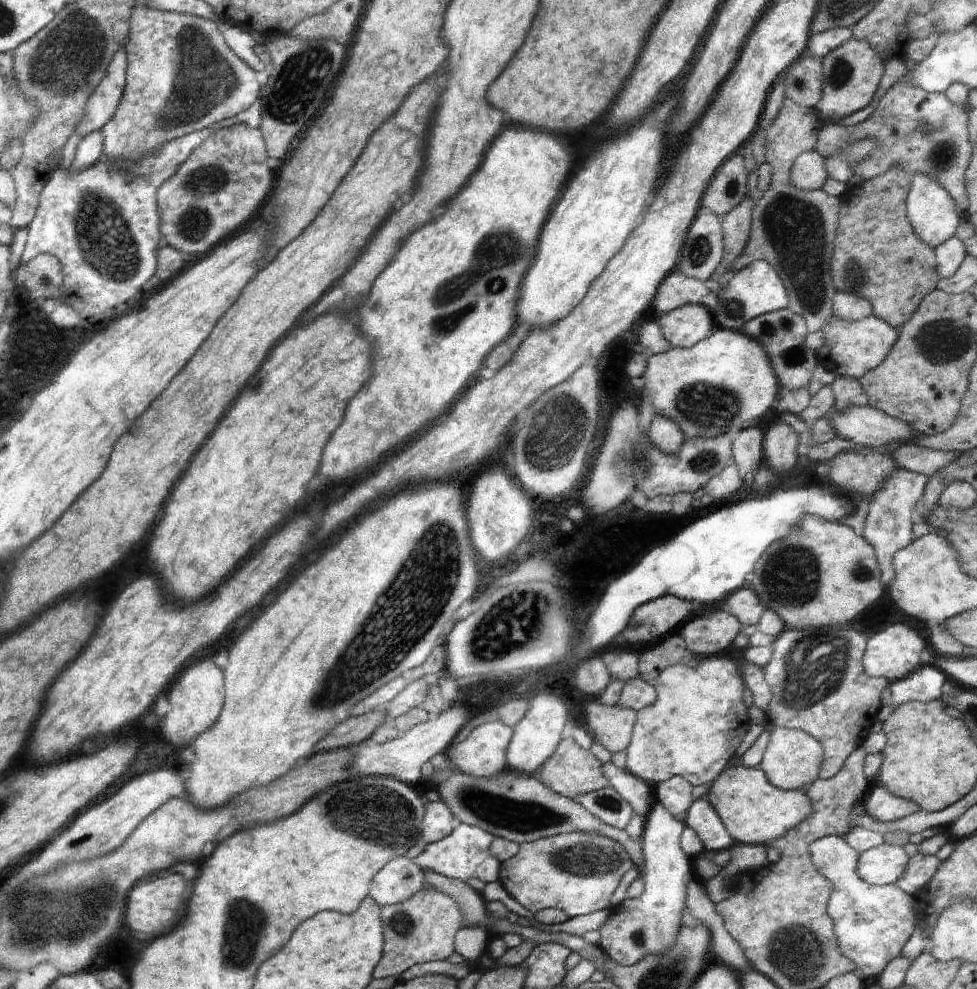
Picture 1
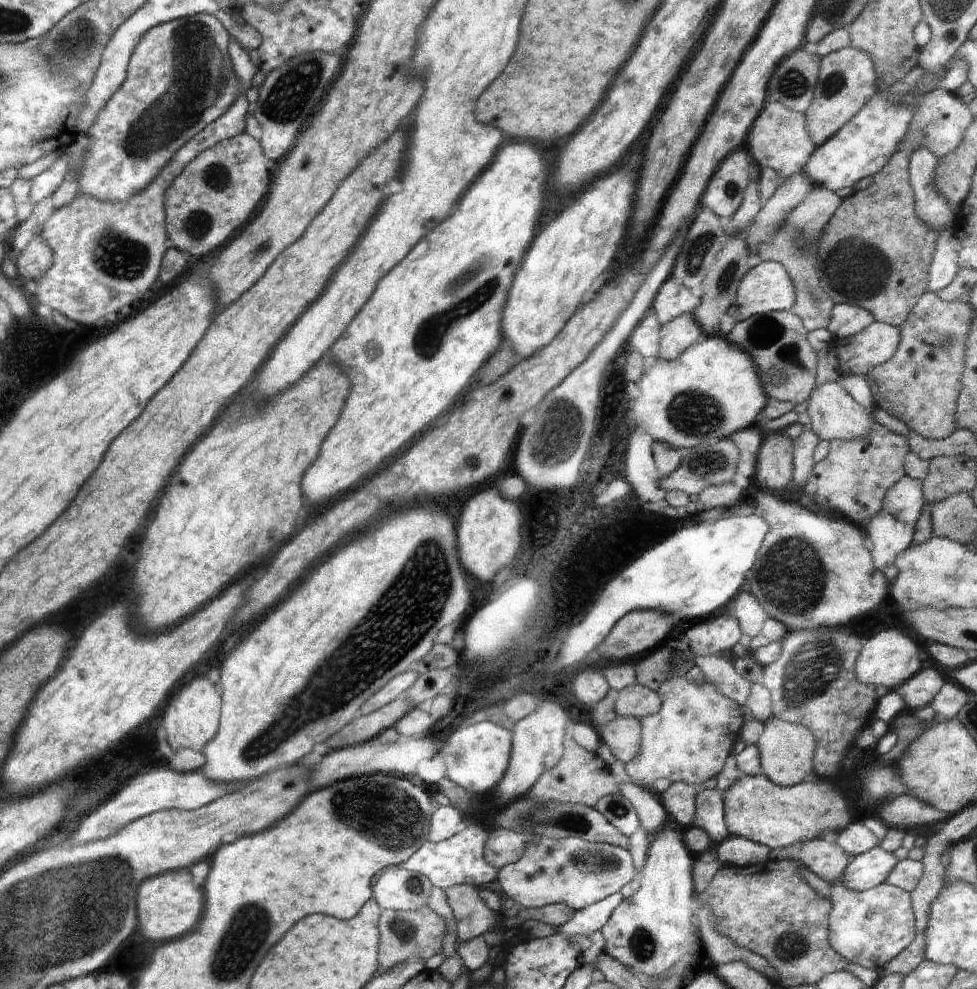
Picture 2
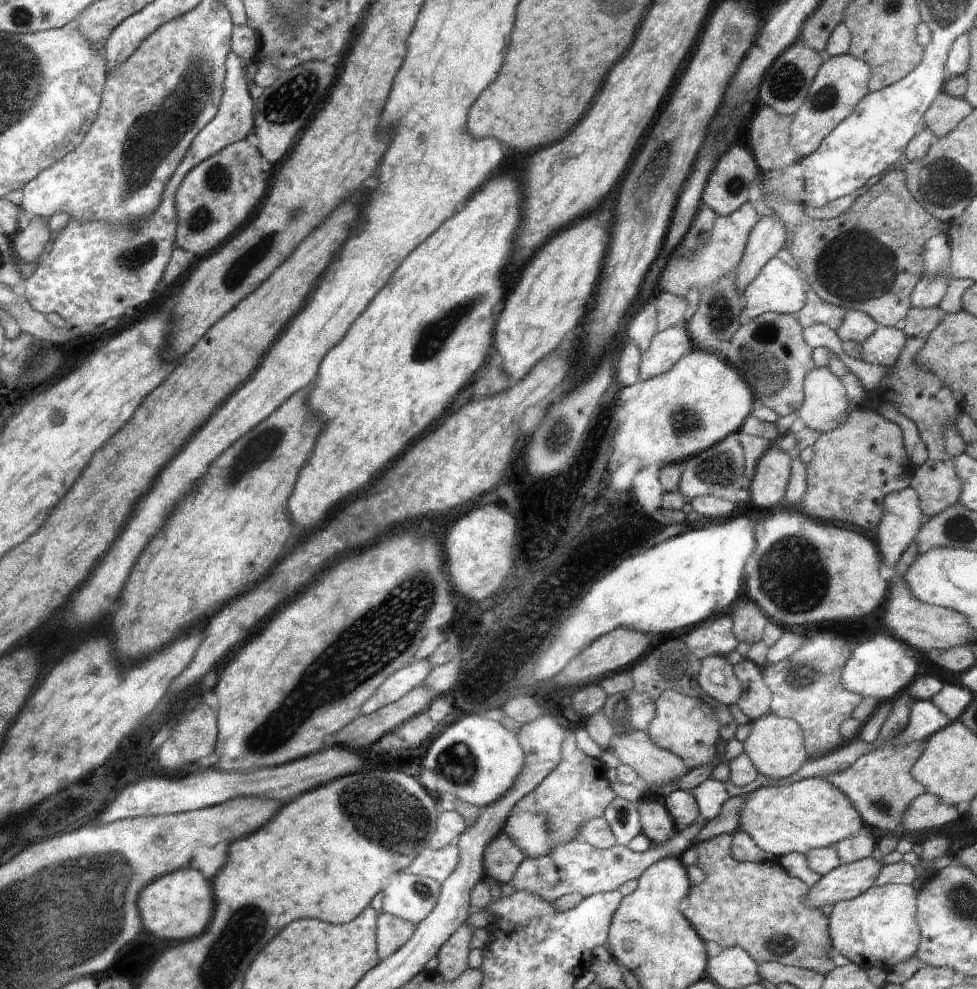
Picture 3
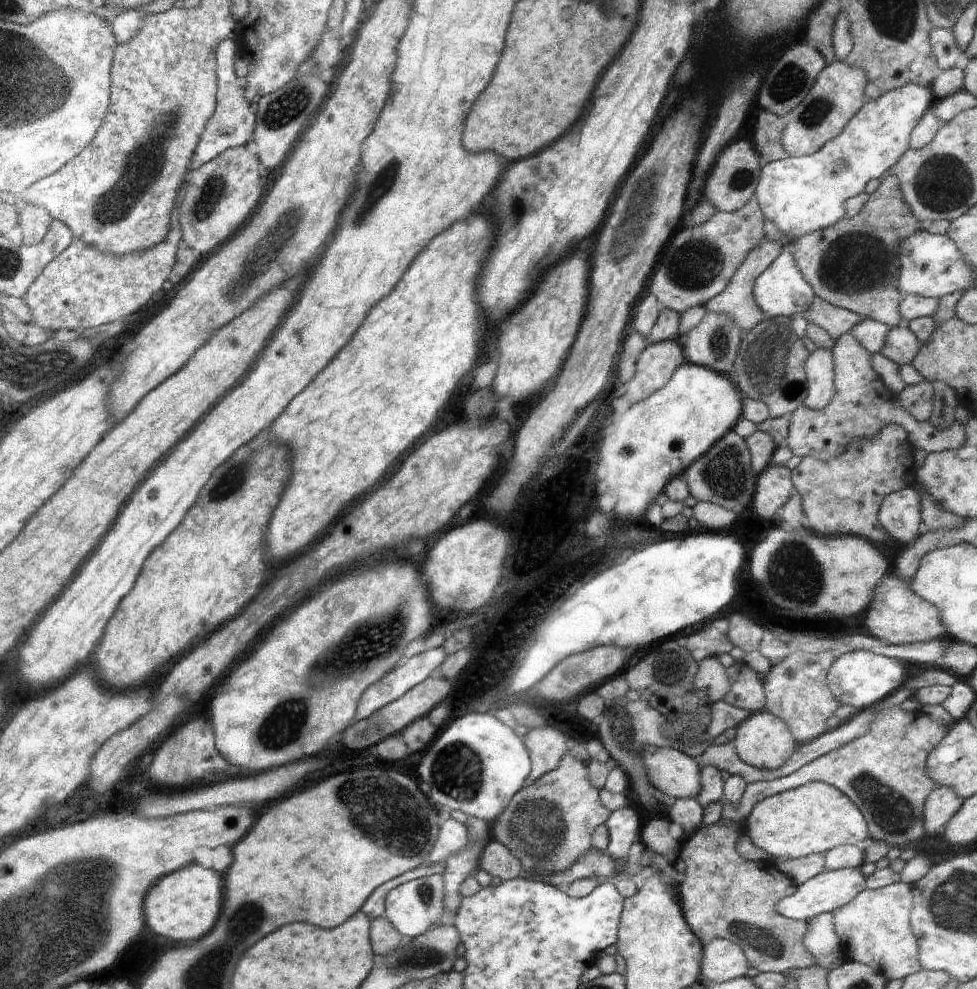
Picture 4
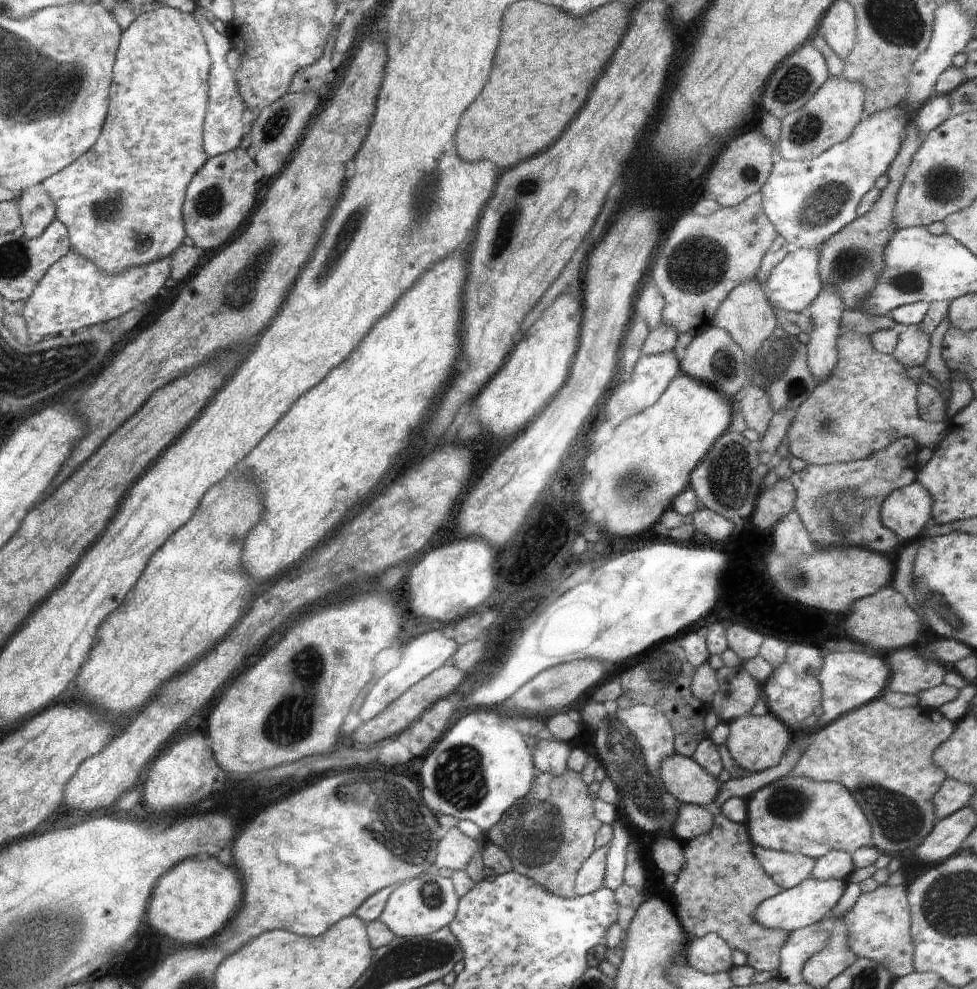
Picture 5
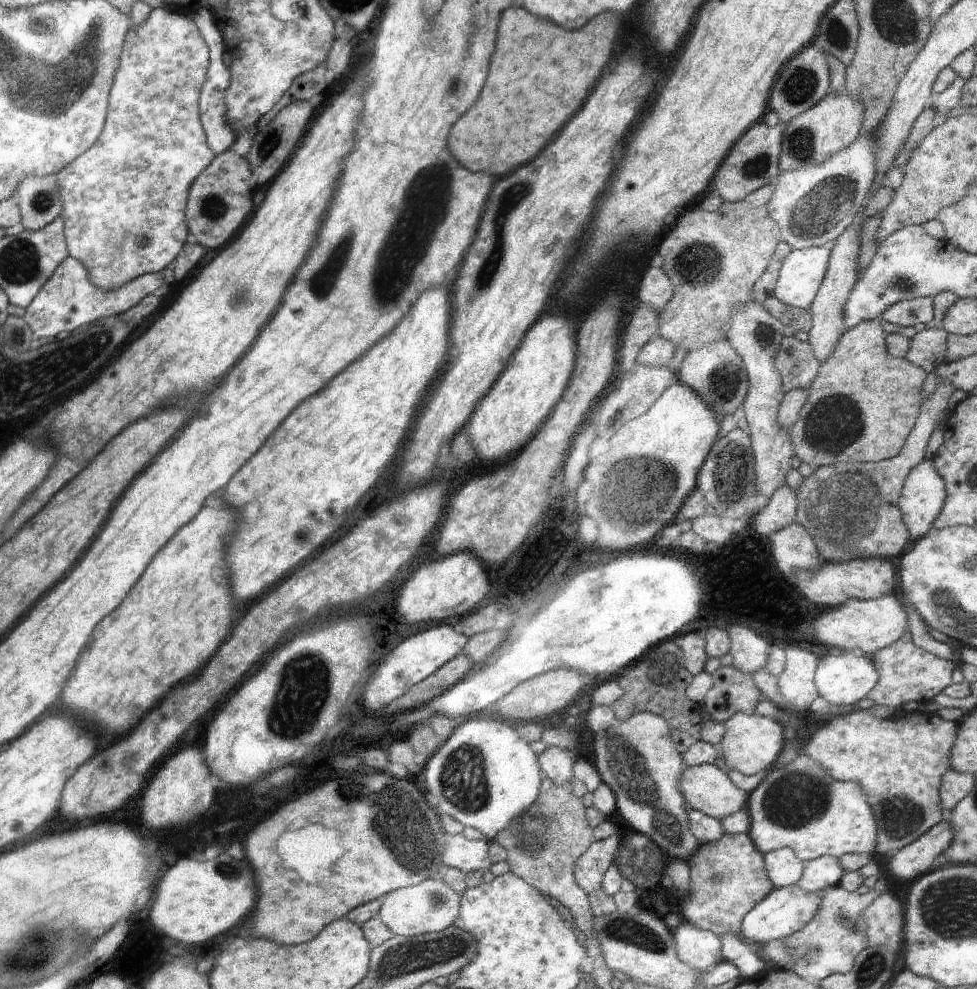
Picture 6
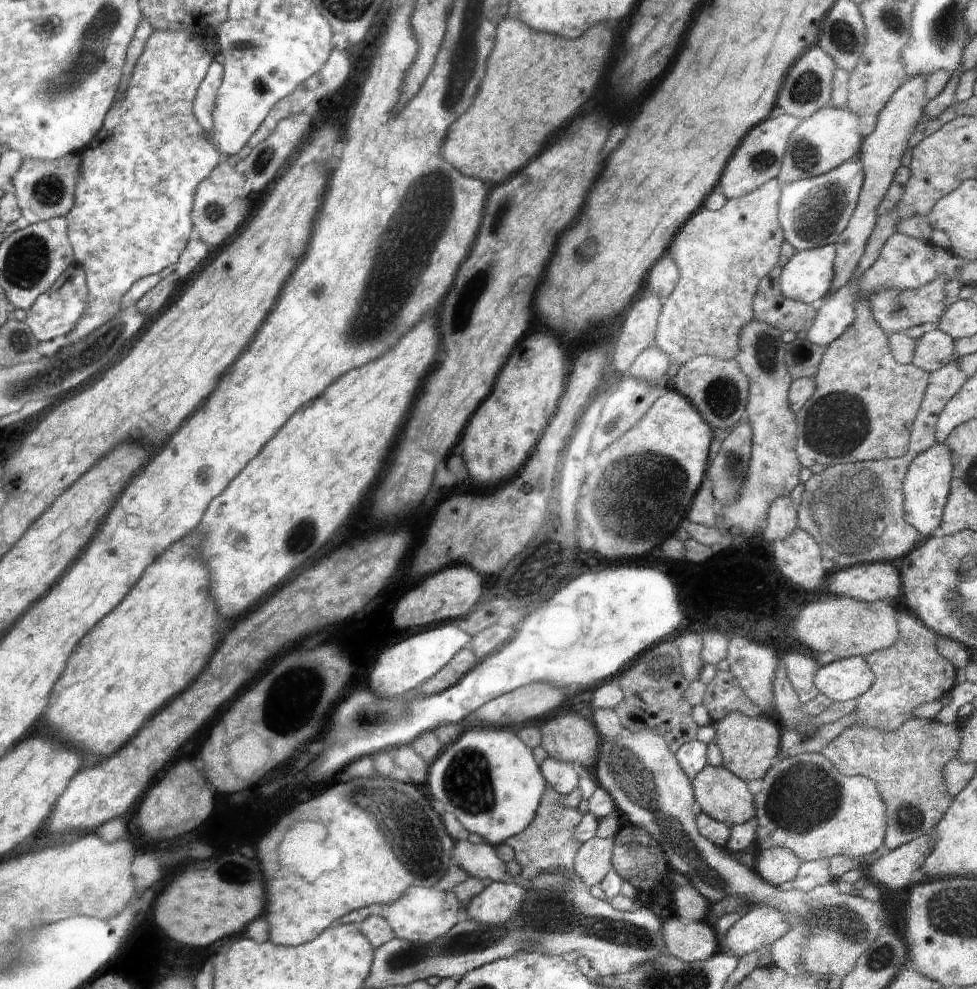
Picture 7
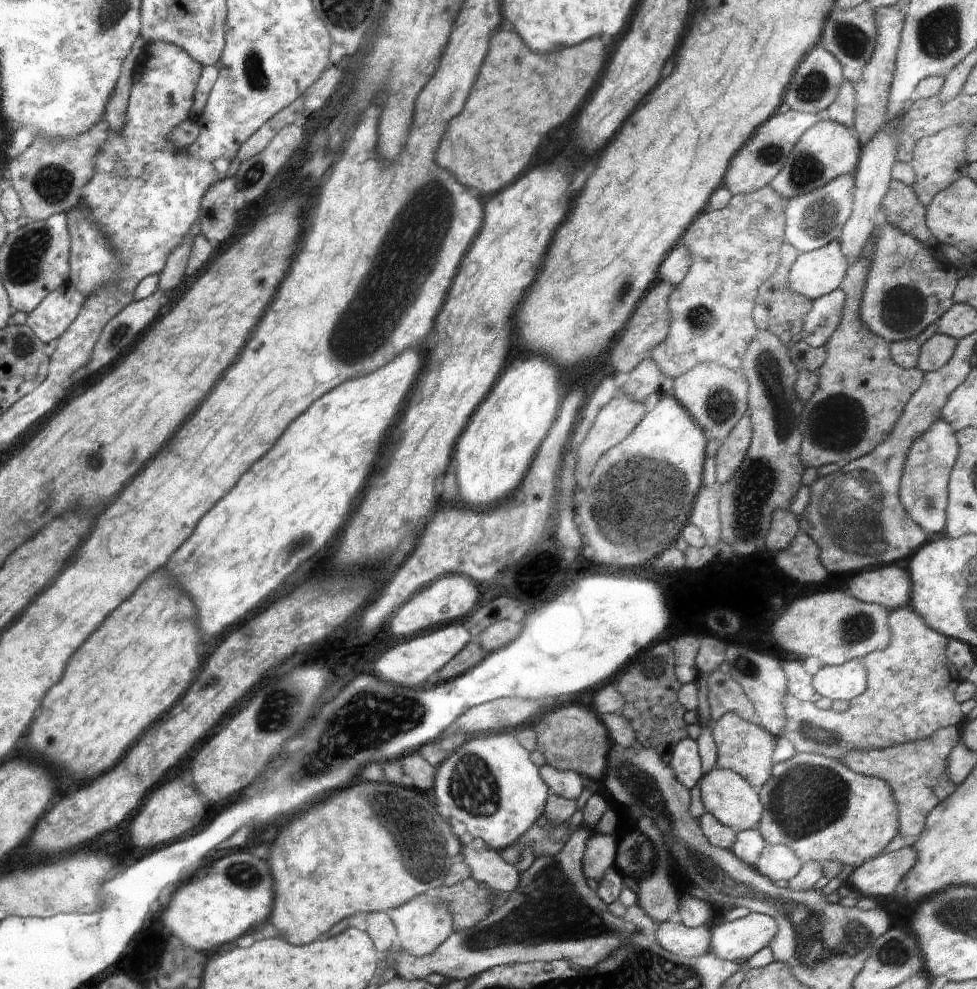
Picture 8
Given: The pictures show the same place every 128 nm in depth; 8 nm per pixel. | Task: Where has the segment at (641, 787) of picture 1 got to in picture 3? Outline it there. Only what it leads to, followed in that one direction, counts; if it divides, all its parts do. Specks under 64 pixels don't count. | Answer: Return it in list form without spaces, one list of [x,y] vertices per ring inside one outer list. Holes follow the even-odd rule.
[[[646,796],[641,802],[640,822],[644,836],[652,845],[662,846],[673,836],[676,827],[667,808],[658,803],[656,796]]]

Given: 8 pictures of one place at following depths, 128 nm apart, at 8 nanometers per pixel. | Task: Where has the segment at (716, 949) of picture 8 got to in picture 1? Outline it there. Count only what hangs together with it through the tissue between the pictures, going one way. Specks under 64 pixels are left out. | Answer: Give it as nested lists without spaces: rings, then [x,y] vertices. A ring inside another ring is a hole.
[[[882,844],[859,853],[857,871],[871,885],[892,885],[902,876],[908,859],[903,846]]]

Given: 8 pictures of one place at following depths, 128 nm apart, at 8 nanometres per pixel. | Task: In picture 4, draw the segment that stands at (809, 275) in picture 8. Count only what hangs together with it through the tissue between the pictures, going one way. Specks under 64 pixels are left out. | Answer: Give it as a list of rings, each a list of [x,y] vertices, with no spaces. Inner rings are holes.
[[[787,243],[777,261],[760,275],[754,286],[754,297],[757,305],[770,318],[779,316],[792,318],[793,314],[804,316],[809,312],[816,300],[816,292],[812,288],[812,284],[802,275],[800,266],[796,262],[796,248],[793,245]]]

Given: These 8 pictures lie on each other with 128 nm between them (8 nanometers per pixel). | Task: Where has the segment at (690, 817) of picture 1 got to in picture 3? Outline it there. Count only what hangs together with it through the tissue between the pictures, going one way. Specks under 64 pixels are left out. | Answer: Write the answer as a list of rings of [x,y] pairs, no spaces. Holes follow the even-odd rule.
[[[708,778],[703,784],[698,784],[692,792],[699,809],[699,818],[704,818],[704,822],[720,816],[720,810],[724,802],[730,798],[725,788],[724,782],[718,782]]]

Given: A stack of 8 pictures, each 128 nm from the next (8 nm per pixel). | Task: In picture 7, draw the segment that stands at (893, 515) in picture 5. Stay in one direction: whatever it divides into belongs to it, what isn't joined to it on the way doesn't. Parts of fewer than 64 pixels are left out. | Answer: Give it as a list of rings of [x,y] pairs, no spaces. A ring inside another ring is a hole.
[[[944,443],[932,445],[925,453],[920,453],[914,458],[909,466],[908,476],[905,478],[905,518],[924,539],[941,526],[950,490],[952,469],[952,455]]]

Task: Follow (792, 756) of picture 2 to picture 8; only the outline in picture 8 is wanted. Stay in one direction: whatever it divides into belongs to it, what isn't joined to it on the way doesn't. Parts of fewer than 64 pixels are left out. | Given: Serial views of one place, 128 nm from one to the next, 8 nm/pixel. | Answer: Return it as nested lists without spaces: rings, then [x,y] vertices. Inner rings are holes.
[[[726,713],[716,722],[711,723],[710,729],[718,749],[718,767],[737,772],[757,789],[769,780],[770,770],[772,770],[772,754],[777,744],[776,738],[769,730],[766,730],[766,727],[759,722],[753,723],[743,719],[739,714]]]

